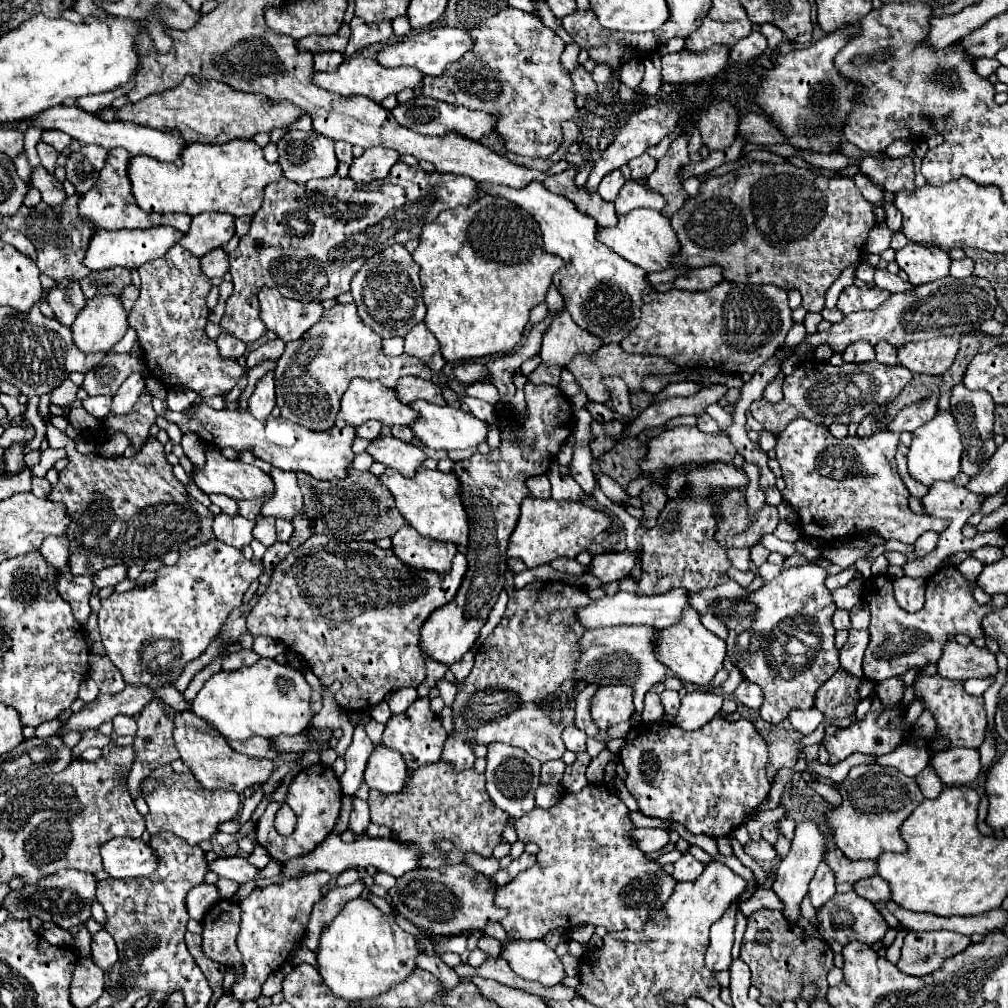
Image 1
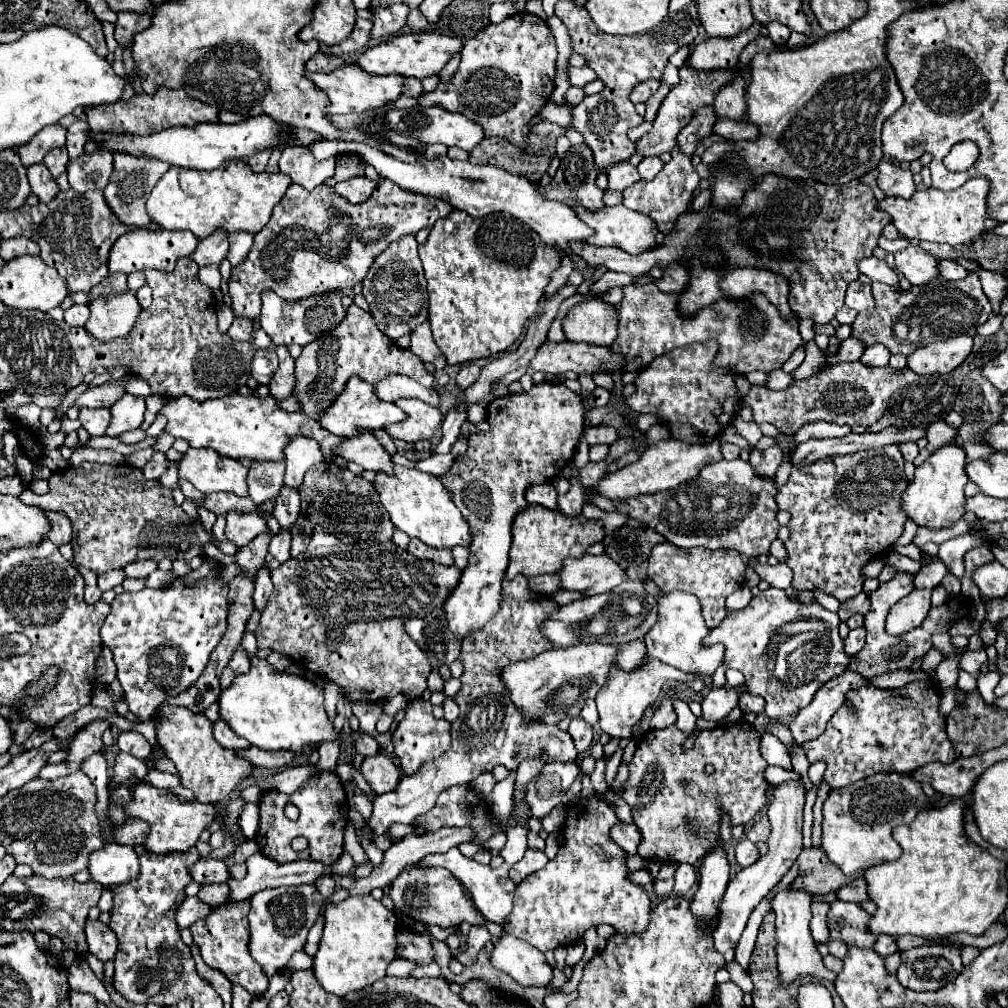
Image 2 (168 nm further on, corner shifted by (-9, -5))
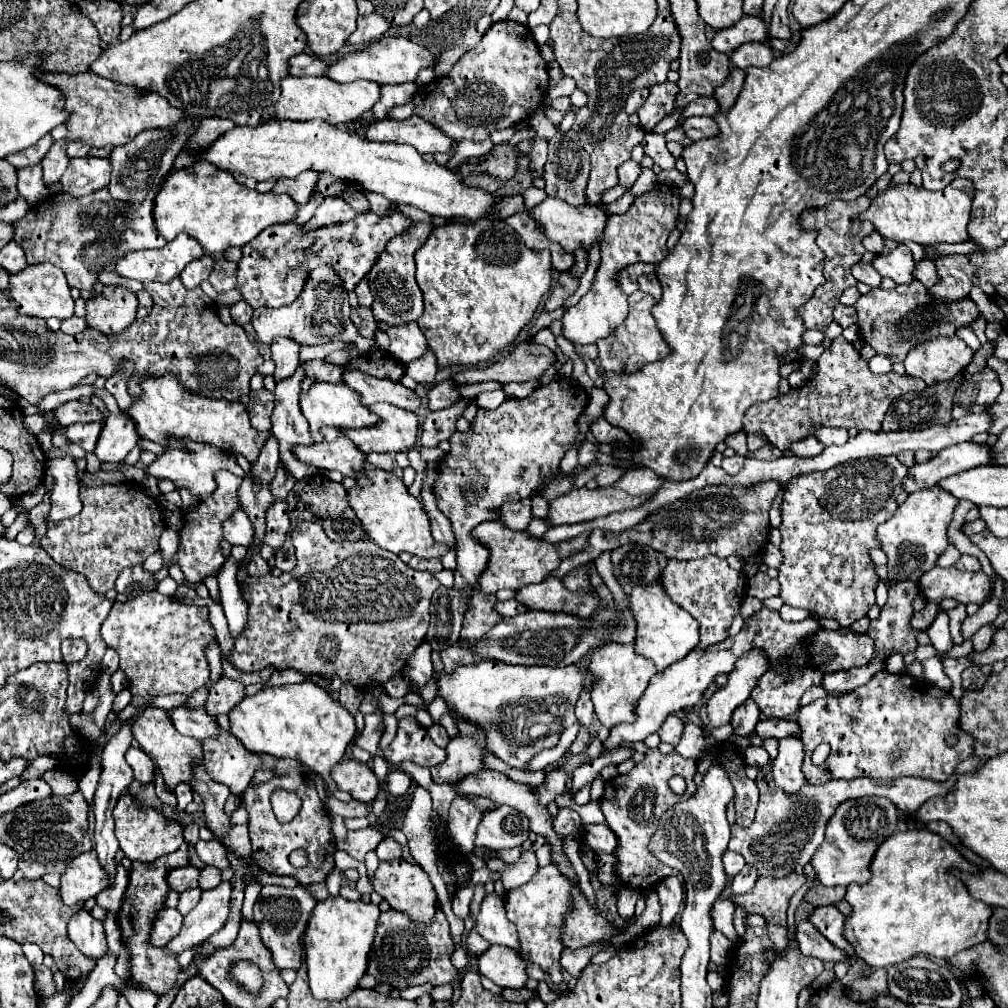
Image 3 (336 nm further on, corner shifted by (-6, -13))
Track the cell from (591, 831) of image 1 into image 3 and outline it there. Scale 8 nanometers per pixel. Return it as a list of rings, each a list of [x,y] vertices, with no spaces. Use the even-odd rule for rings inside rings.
[[[555,865],[541,867],[531,881],[527,881],[523,887],[511,889],[505,895],[505,913],[511,923],[517,925],[521,951],[527,957],[527,961],[533,961],[541,965],[541,969],[549,975],[545,977],[553,985],[561,985],[563,975],[559,969],[559,955],[561,955],[561,925],[565,919],[565,913],[569,911],[569,897],[571,897],[571,883],[557,871]]]

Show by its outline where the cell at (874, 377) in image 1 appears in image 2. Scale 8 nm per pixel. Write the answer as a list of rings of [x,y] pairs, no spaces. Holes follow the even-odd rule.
[[[854,361],[854,363],[826,365],[816,375],[804,381],[792,381],[784,391],[770,391],[752,385],[744,401],[752,407],[756,423],[764,423],[764,421],[772,423],[784,435],[792,435],[804,423],[812,423],[812,421],[828,421],[828,423],[850,425],[850,427],[852,425],[870,427],[884,415],[884,409],[888,407],[888,399],[892,397],[892,393],[916,381],[918,375],[912,369],[908,369],[908,375],[904,375],[904,371],[892,369],[890,365],[866,367],[860,361]]]

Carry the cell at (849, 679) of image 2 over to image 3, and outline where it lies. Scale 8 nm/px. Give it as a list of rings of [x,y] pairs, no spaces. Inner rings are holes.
[[[761,719],[755,727],[755,733],[761,739],[783,739],[787,735],[801,733],[801,727],[793,719]]]

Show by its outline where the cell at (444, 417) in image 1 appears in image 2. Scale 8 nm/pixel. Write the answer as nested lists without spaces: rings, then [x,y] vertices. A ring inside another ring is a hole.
[[[398,399],[396,403],[408,417],[402,423],[392,423],[386,427],[386,431],[394,439],[402,439],[408,443],[416,443],[420,439],[432,441],[436,437],[436,431],[440,429],[444,415],[418,399]]]

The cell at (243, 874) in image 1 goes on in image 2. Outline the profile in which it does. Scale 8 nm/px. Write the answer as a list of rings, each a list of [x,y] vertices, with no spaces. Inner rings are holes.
[[[200,859],[192,869],[192,879],[198,883],[228,883],[228,879],[232,879],[230,869],[224,861],[216,861],[216,859]]]

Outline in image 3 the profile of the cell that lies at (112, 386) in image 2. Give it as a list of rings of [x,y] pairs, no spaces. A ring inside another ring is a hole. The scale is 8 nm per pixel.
[[[67,401],[63,405],[59,405],[53,411],[57,423],[61,427],[73,425],[73,423],[91,423],[91,421],[101,421],[101,413],[97,407],[93,407],[91,403],[81,403],[81,401]]]

